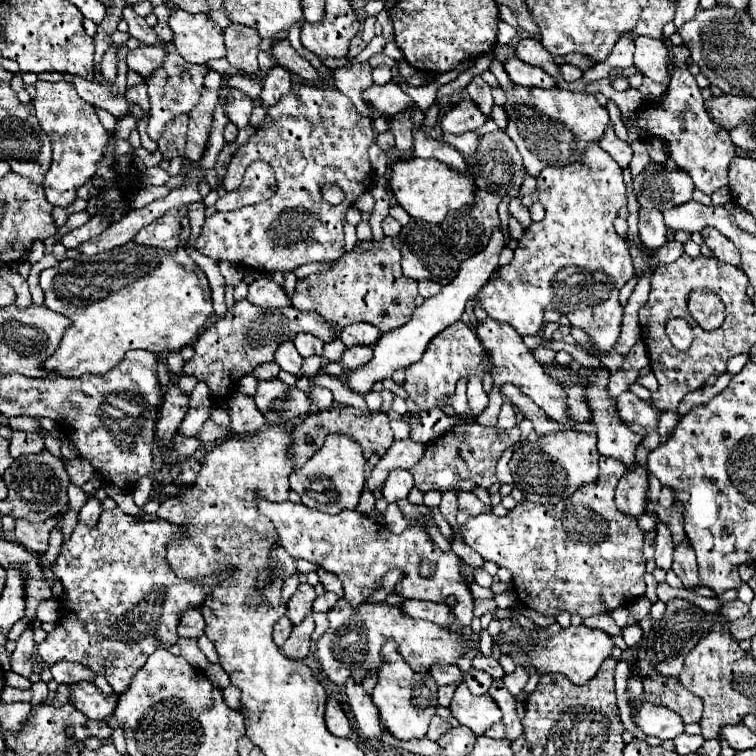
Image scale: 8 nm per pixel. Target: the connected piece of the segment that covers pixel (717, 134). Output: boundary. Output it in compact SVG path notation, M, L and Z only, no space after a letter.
M676 46L672 48L672 56L676 70L672 74L666 96L660 102L644 100L636 110L634 124L642 138L662 138L668 144L668 154L678 164L678 168L690 174L698 190L712 194L728 184L728 166L736 152L732 140L728 138L728 132L718 128L704 110L704 98L700 94L696 78L688 72L690 50L686 46Z

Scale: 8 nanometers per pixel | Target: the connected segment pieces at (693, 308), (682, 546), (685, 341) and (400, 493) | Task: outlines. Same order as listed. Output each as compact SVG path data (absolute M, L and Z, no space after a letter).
M692 292L688 300L688 310L692 318L704 328L704 330L714 330L724 322L724 304L716 294L708 292Z
M684 536L684 540L674 548L672 570L676 572L676 576L682 580L684 588L688 588L688 590L702 584L698 574L696 574L696 558L694 558L692 544L688 542L688 536Z
M670 318L666 322L666 334L668 334L672 346L676 346L682 352L688 350L692 340L694 340L692 328L690 328L690 324L684 318Z
M396 468L396 470L390 472L382 494L384 494L384 498L388 502L396 502L400 498L406 498L412 488L414 488L412 474L408 470L404 470L404 468Z

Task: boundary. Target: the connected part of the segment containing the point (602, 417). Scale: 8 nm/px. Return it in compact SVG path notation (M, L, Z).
M600 364L598 368L588 368L584 374L584 402L588 404L588 408L592 412L592 422L598 428L598 432L596 432L598 434L598 450L602 456L612 456L612 458L624 462L626 466L634 466L634 452L636 452L636 446L642 442L642 436L632 432L626 426L626 422L618 416L616 404L608 396L608 378L610 378L610 372L604 364Z

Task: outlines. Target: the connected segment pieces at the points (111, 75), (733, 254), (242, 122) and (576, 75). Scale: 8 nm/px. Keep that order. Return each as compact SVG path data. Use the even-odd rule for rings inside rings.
M114 46L104 54L102 58L102 66L100 66L102 76L106 78L106 82L114 82L116 78L116 58L114 58Z
M706 226L704 230L700 230L700 234L704 238L704 244L714 252L714 256L718 260L728 262L732 266L740 264L740 250L736 250L736 246L724 234L720 234L716 228Z
M230 88L228 90L228 100L226 100L226 108L232 108L230 112L226 112L228 120L236 126L236 128L246 128L250 126L250 114L254 108L254 102L250 96L246 96L242 90L238 88Z
M562 64L560 66L560 74L566 82L574 82L574 80L580 80L582 78L582 70L578 66L572 66L572 64Z

